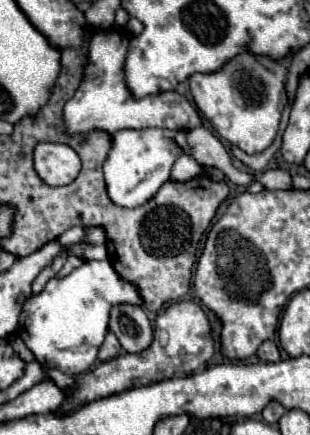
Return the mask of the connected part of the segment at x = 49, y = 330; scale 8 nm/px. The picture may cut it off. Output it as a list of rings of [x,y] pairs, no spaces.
[[[86,261],[62,279],[50,279],[40,295],[32,295],[22,309],[18,335],[32,351],[36,361],[68,375],[88,371],[108,331],[108,313],[112,305],[142,305],[138,289],[124,281],[110,261]]]

